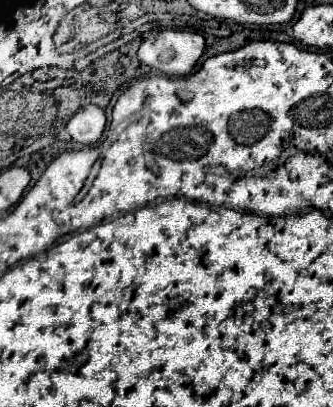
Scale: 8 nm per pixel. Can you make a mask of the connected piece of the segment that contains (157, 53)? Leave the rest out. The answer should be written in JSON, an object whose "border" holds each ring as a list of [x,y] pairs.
{"border":[[[165,29],[149,35],[139,47],[141,63],[175,77],[191,75],[193,67],[201,59],[205,39],[191,31]]]}

